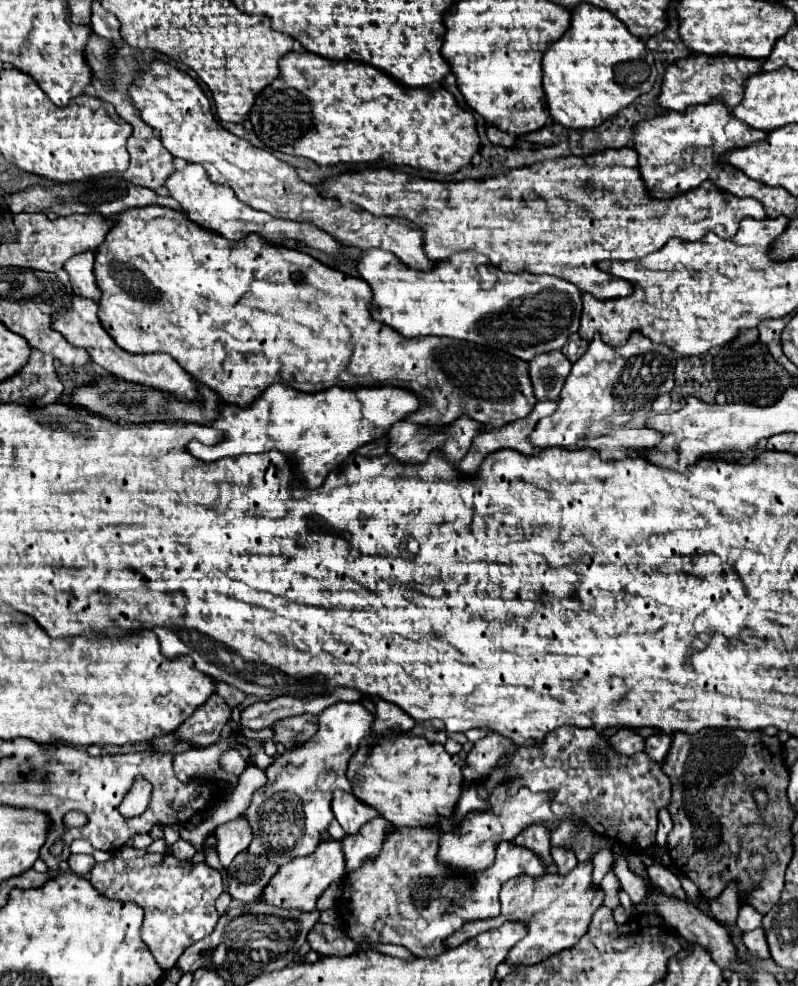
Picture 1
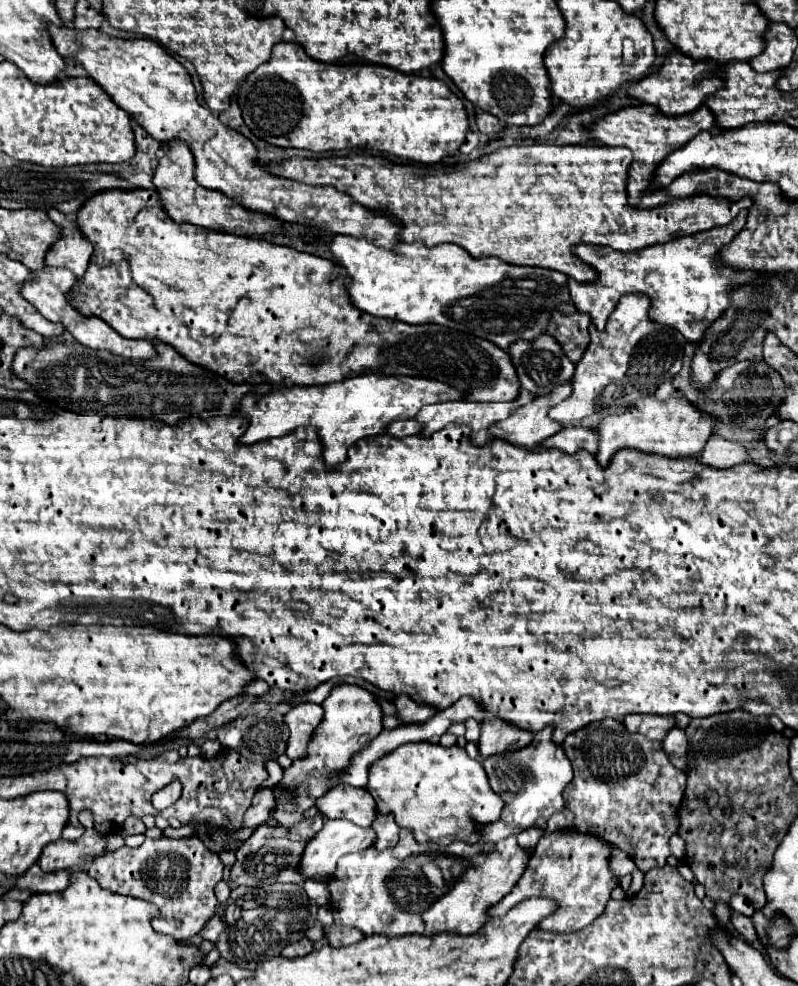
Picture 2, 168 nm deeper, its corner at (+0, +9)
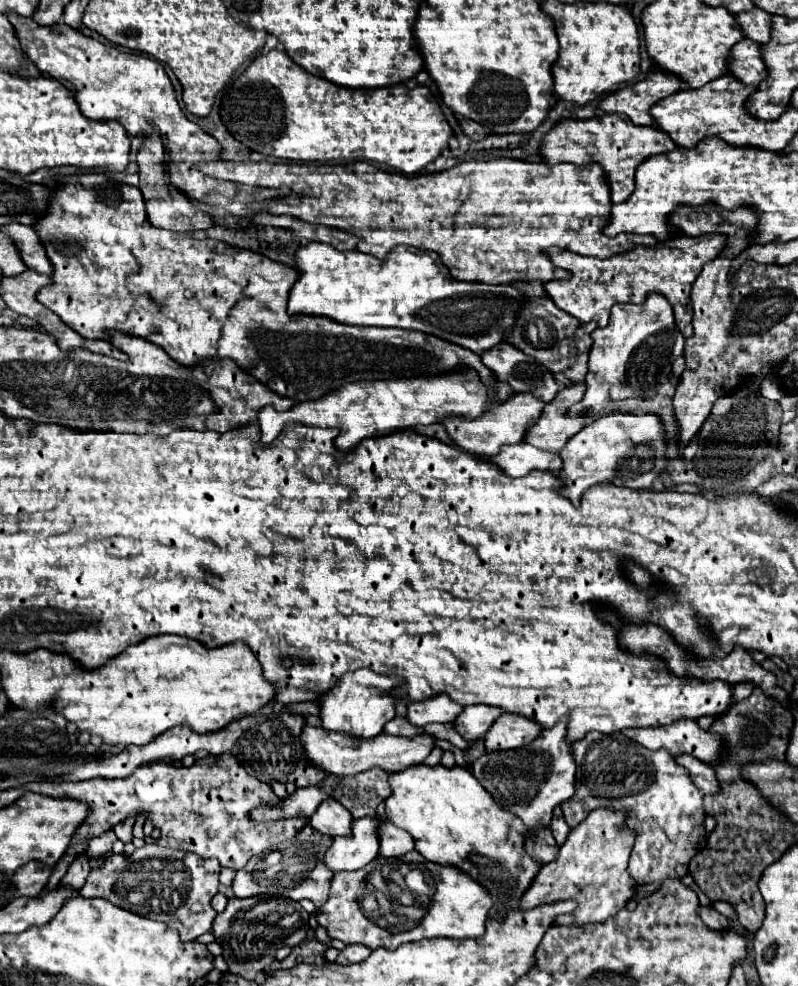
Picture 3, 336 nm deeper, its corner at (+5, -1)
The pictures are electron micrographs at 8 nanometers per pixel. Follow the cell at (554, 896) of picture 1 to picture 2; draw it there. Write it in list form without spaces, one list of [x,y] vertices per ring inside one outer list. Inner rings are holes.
[[[551,833],[543,835],[537,847],[533,849],[525,873],[515,883],[509,895],[505,895],[497,905],[487,909],[489,917],[503,917],[511,907],[529,897],[549,897],[557,901],[555,913],[545,917],[537,927],[553,933],[575,933],[595,921],[609,897],[617,887],[617,879],[611,875],[607,867],[609,845],[601,839],[581,835],[581,833]]]

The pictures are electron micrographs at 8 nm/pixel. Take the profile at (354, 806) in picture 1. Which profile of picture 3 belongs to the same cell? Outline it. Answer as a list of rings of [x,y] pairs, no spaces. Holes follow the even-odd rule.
[[[326,799],[322,805],[318,805],[318,811],[310,817],[310,825],[320,831],[322,835],[350,835],[352,815],[348,809],[344,809],[336,799]]]

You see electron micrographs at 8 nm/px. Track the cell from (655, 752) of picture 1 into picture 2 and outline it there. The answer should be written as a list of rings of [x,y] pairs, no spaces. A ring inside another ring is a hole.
[[[673,727],[667,737],[663,739],[663,751],[669,755],[671,765],[675,765],[677,769],[687,769],[687,739],[685,739],[685,731]]]

